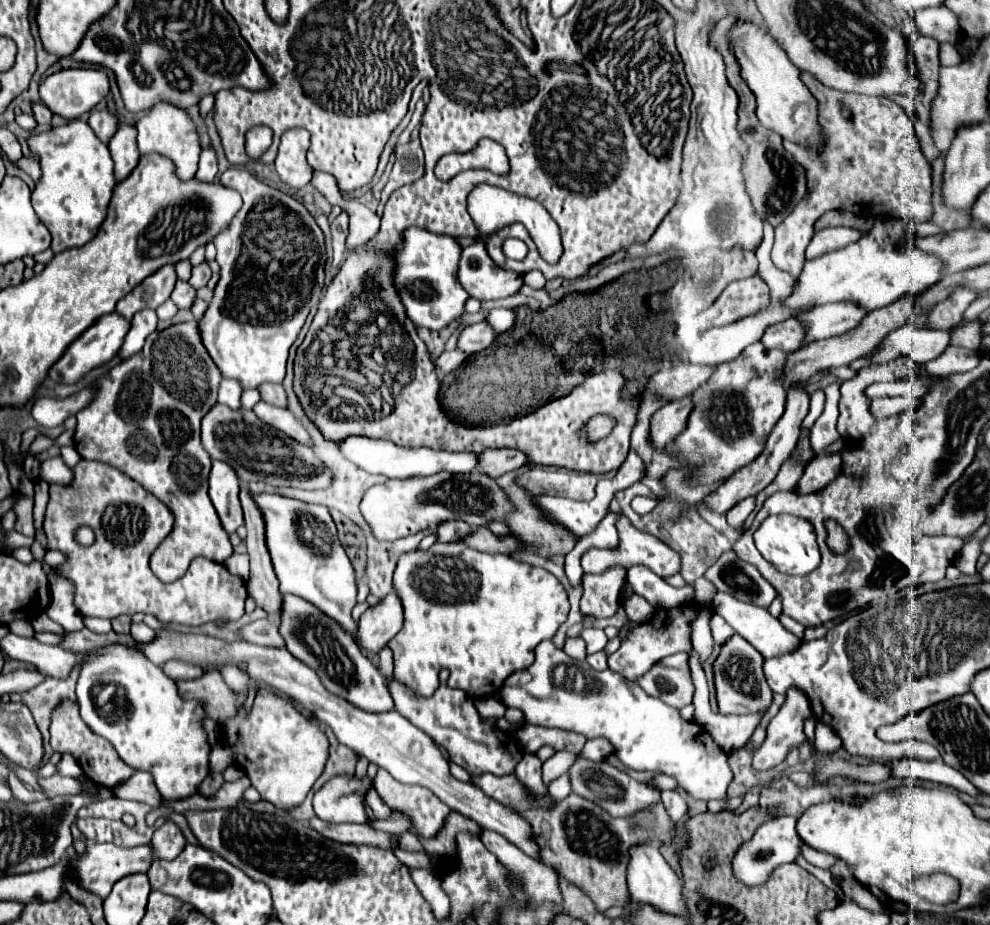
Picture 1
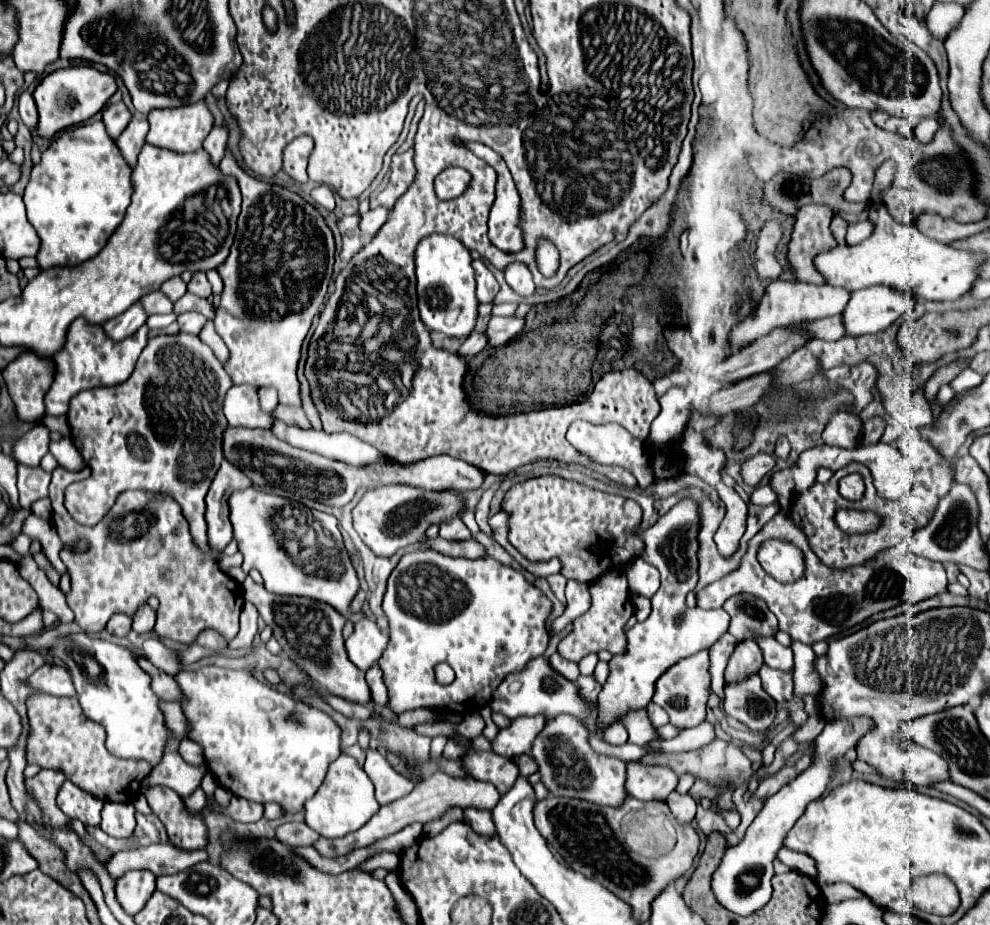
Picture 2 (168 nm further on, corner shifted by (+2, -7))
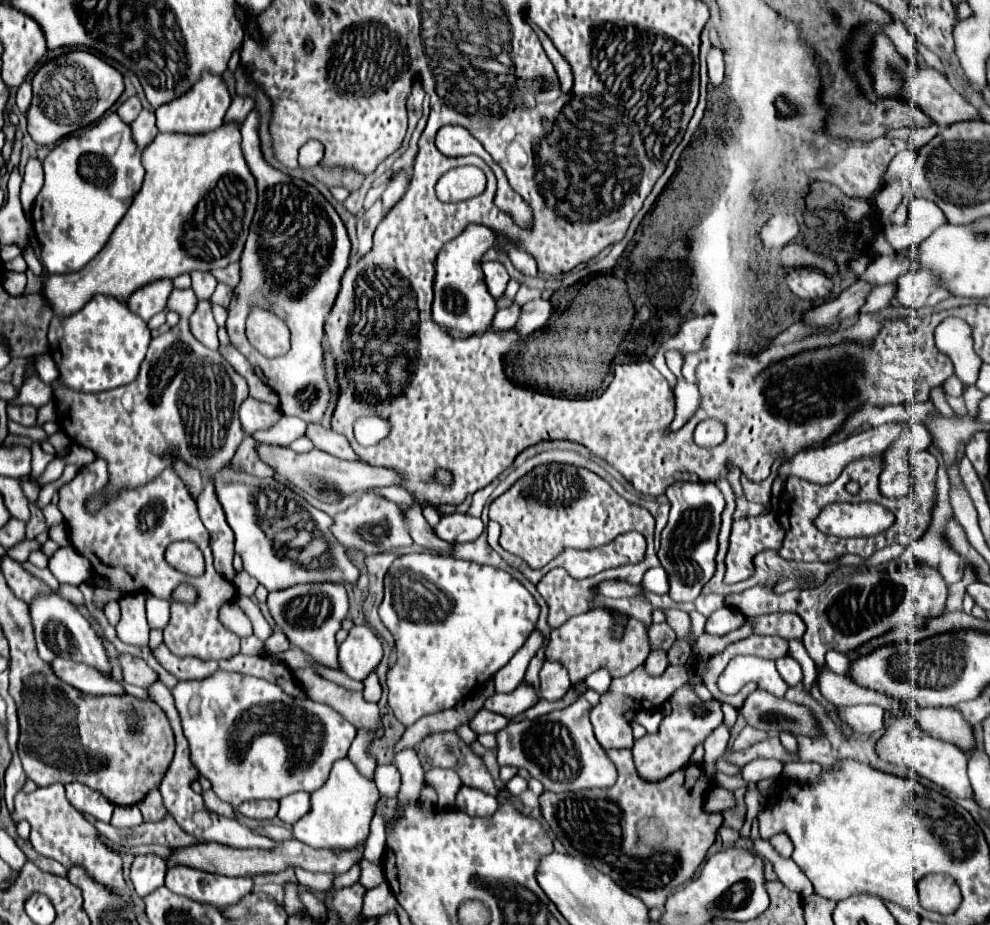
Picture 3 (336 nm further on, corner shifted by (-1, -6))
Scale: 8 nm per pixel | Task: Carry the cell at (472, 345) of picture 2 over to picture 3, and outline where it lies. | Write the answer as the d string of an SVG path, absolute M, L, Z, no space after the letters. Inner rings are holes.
M513 303L513 305L505 307L505 309L499 309L491 327L497 329L497 331L505 331L505 329L515 327L515 323L519 319L519 311L521 311L521 305L517 305L517 303Z

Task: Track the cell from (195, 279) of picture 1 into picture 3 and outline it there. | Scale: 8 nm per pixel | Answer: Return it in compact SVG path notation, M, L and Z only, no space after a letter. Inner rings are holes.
M191 271L189 275L193 279L191 289L195 291L197 299L209 299L215 291L215 285L217 285L215 277L211 273L203 273L203 271Z

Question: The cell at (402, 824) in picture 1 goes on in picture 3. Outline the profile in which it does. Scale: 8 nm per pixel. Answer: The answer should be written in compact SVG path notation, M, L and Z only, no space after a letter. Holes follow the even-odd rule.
M287 839L283 843L277 843L273 849L235 849L229 845L221 845L221 843L203 843L203 845L183 847L183 849L173 851L173 857L169 859L167 865L169 867L187 865L187 867L195 867L201 871L209 871L209 873L229 875L229 877L241 877L241 875L253 877L253 875L265 875L265 873L281 873L285 869L295 869L295 867L301 867L311 873L341 875L341 873L347 873L359 857L363 857L363 845L359 849L345 851L343 855L333 855L331 851L315 851L295 839Z

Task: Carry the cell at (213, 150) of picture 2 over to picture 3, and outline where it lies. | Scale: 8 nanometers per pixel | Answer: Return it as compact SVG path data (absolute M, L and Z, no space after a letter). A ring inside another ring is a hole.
M235 95L233 97L233 103L225 115L225 121L239 121L243 123L243 119L249 115L249 111L255 107L255 101L251 97L241 97L241 95Z

